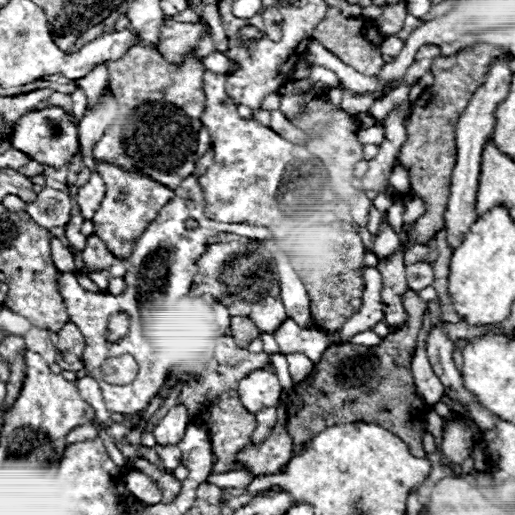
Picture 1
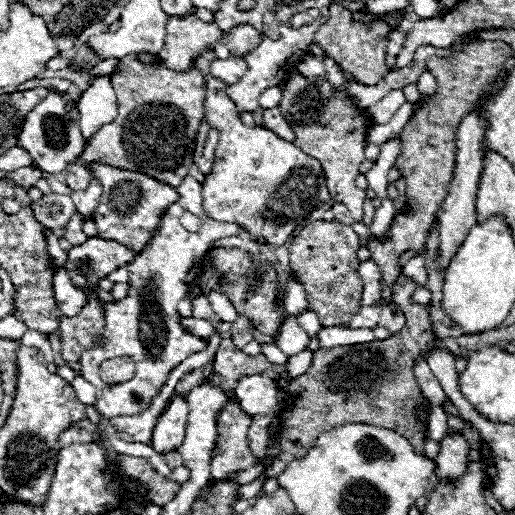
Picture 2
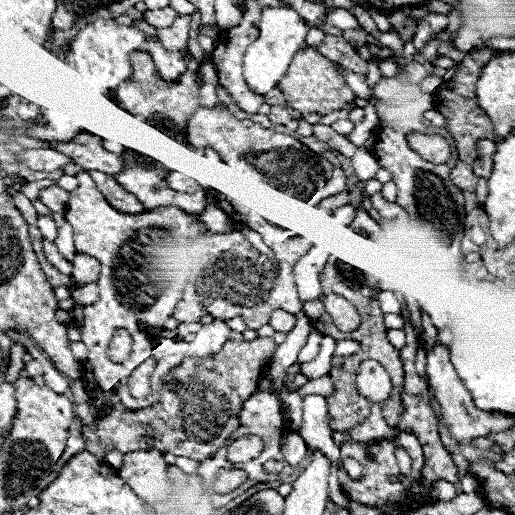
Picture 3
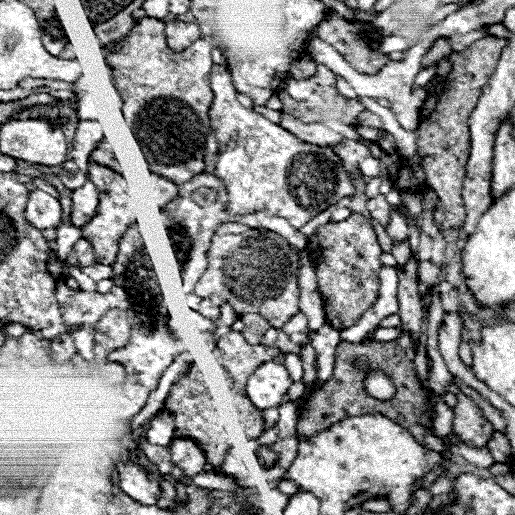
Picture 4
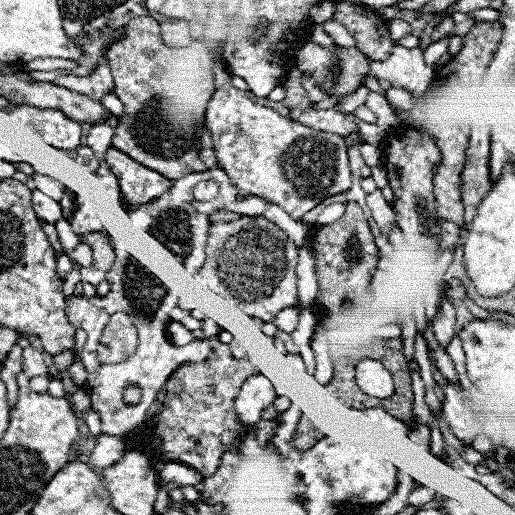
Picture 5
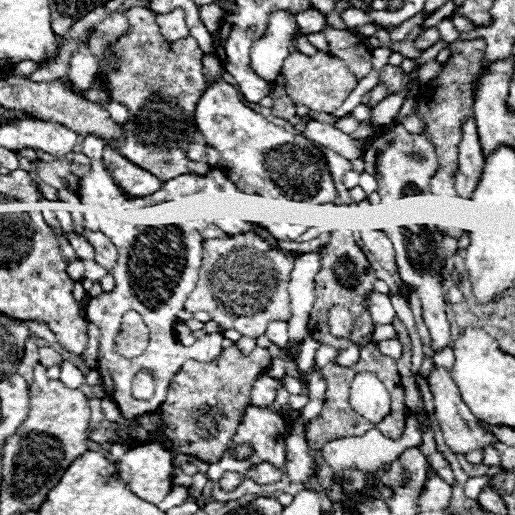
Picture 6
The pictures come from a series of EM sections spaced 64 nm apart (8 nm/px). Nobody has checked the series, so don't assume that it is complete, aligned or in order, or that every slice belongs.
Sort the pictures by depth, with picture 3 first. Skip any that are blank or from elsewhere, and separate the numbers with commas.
3, 6, 5, 4, 1, 2

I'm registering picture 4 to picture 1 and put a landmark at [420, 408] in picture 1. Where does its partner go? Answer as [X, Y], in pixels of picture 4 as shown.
[433, 402]

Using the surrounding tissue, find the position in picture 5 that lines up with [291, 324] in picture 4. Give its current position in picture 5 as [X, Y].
[285, 322]

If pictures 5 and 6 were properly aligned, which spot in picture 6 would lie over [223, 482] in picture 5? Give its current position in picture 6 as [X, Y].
[235, 474]

